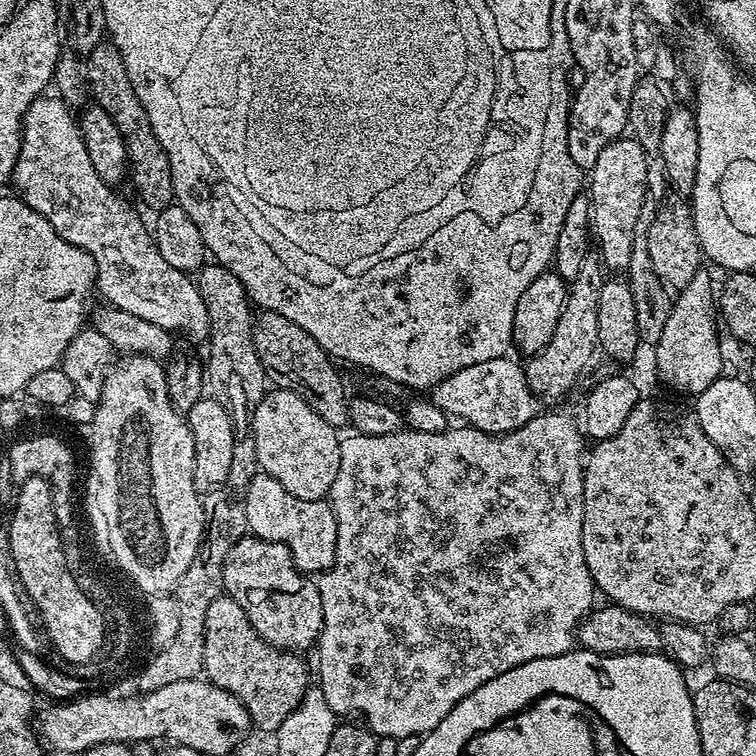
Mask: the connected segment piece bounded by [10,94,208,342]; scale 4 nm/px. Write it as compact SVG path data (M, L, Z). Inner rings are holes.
M41 94L26 110L11 187L16 187L13 189L20 199L38 210L38 214L42 214L42 218L46 218L46 222L50 222L50 226L54 226L54 230L58 230L66 242L78 246L90 256L96 267L95 287L112 307L126 310L126 314L138 314L138 318L146 318L146 322L154 322L154 326L162 326L170 333L181 332L192 340L207 341L208 314L197 281L187 272L174 270L174 266L170 266L170 262L165 262L162 254L158 254L149 225L143 224L139 214L122 197L116 196L117 189L113 185L98 178L90 162L90 154L86 154L86 142L73 109L55 95L48 95Z

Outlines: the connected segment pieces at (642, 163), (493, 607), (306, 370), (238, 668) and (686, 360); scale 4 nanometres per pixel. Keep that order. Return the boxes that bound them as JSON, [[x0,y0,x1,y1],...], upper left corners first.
[[586,138,650,274],[318,412,594,741],[252,310,350,430],[203,594,310,733],[654,266,724,396]]

